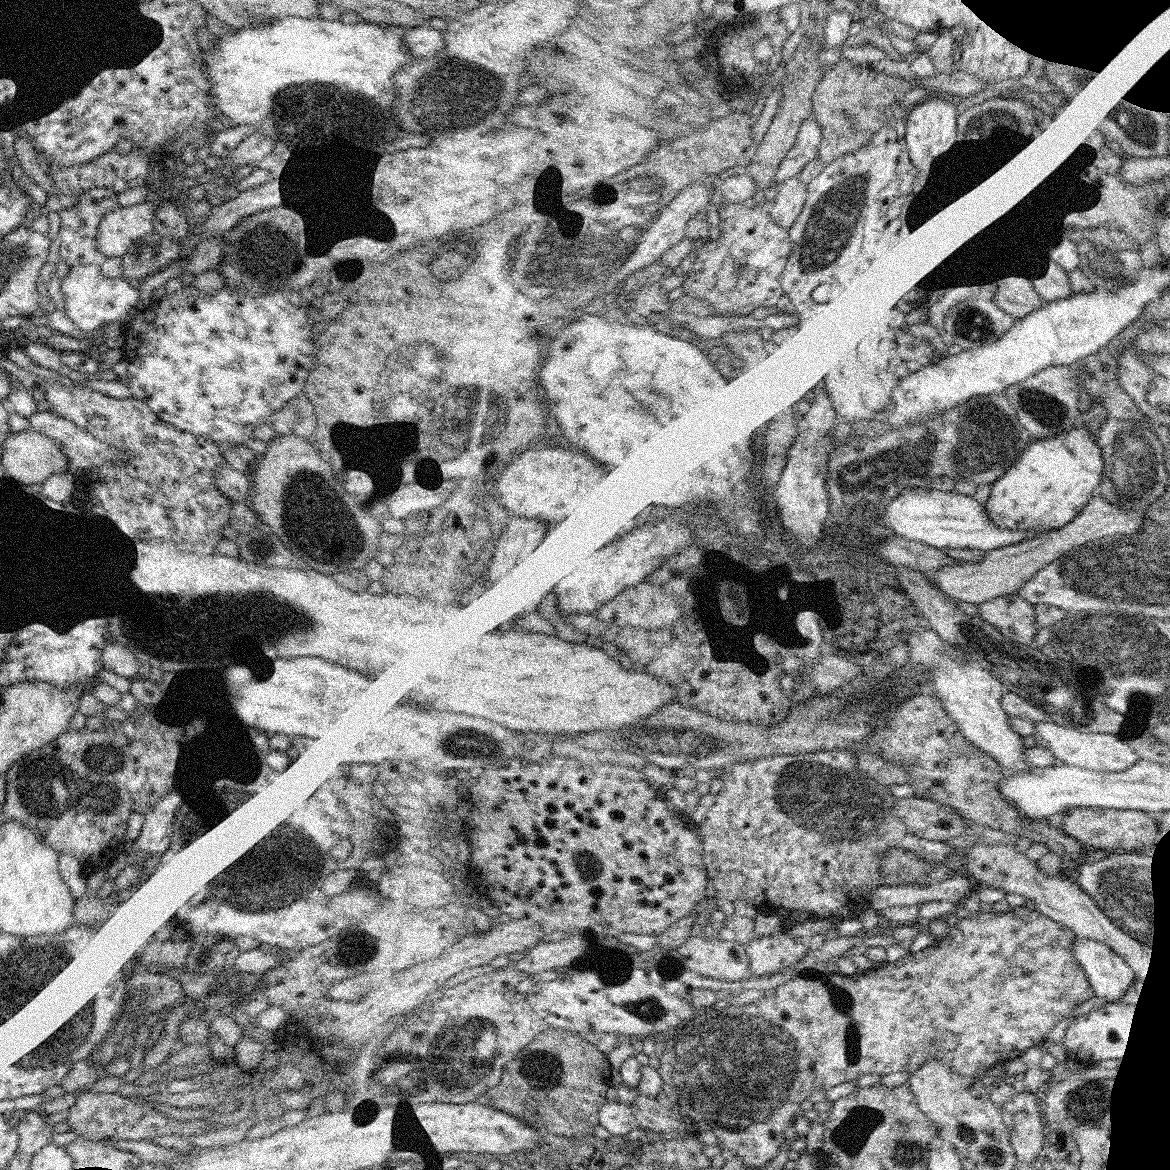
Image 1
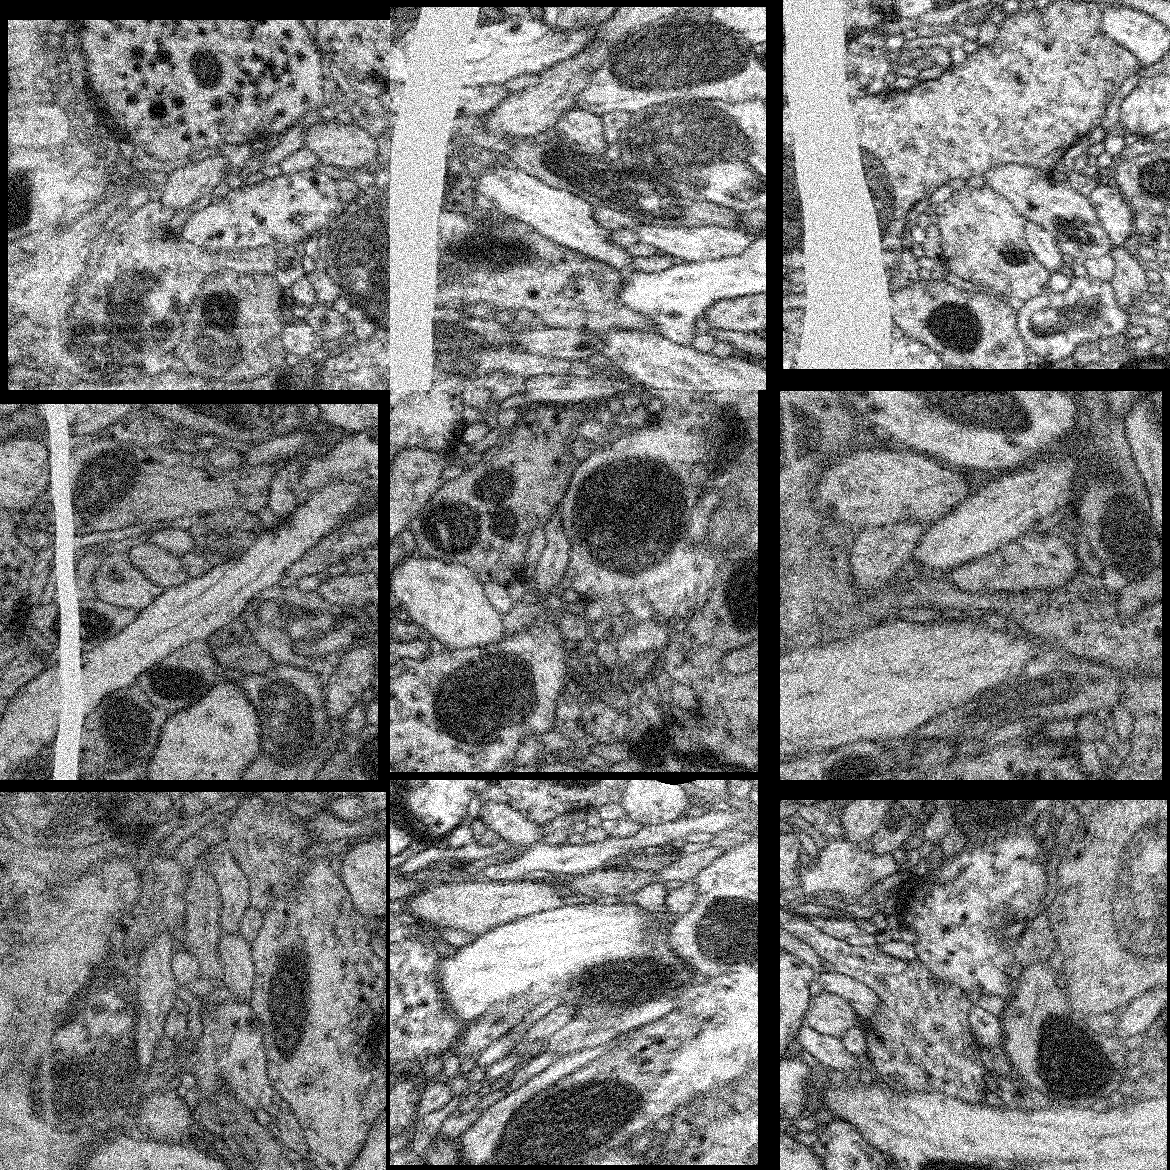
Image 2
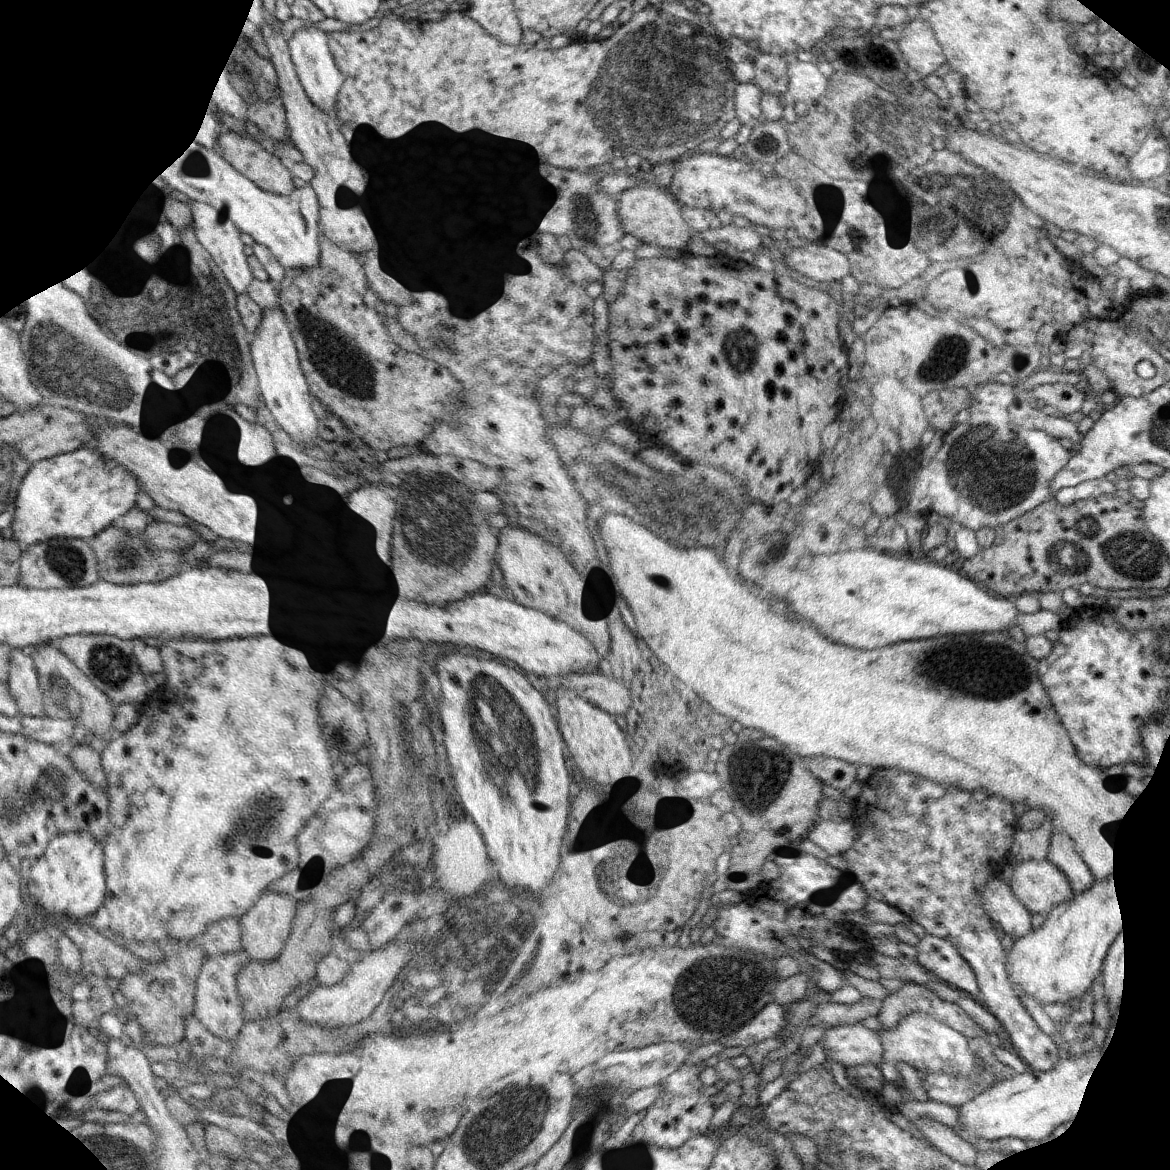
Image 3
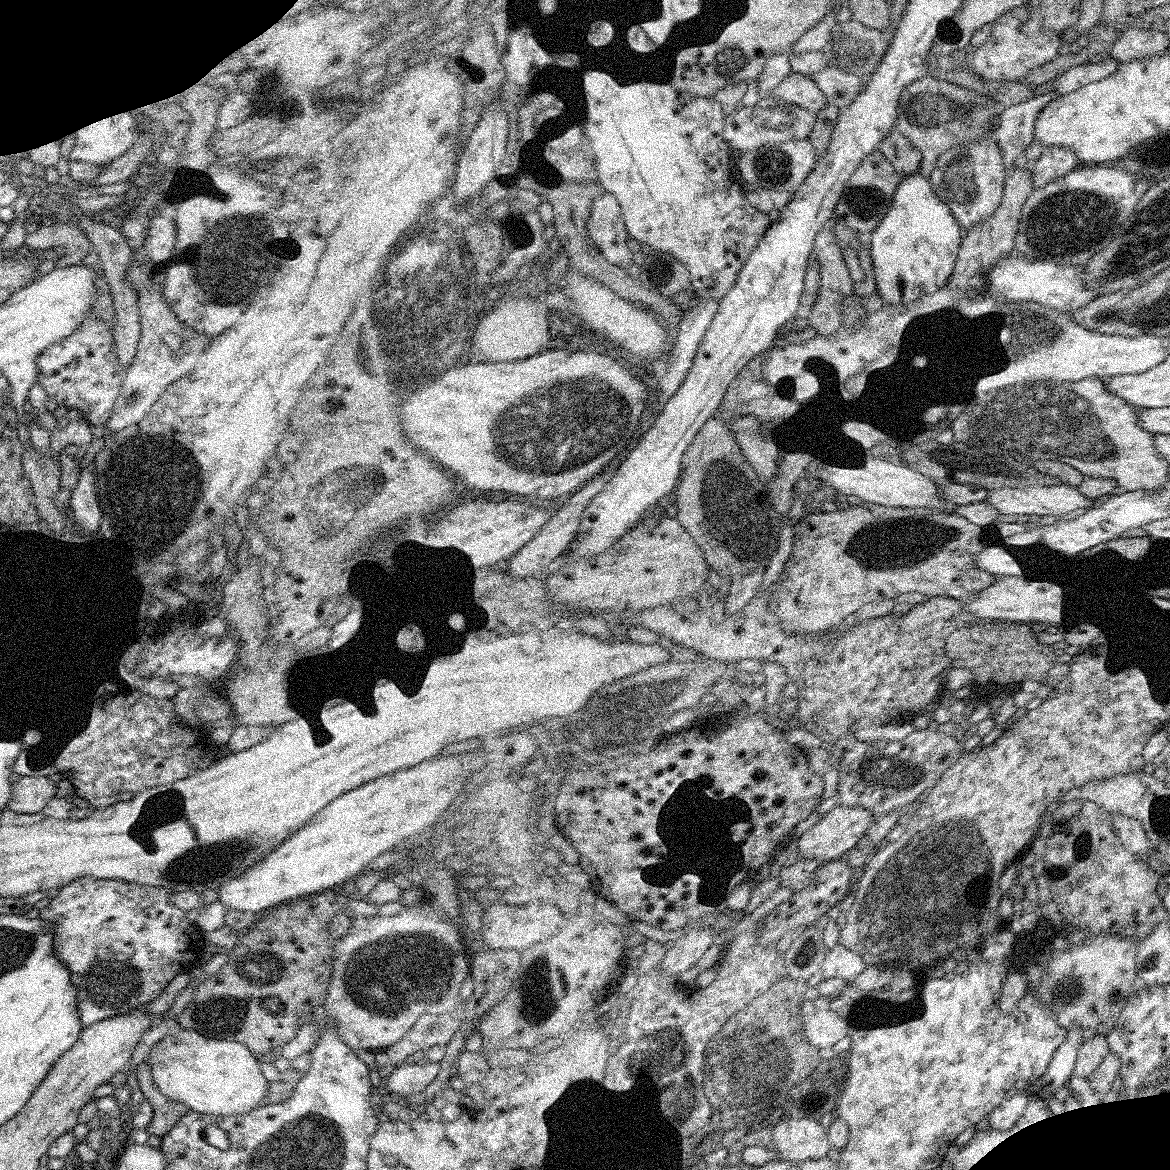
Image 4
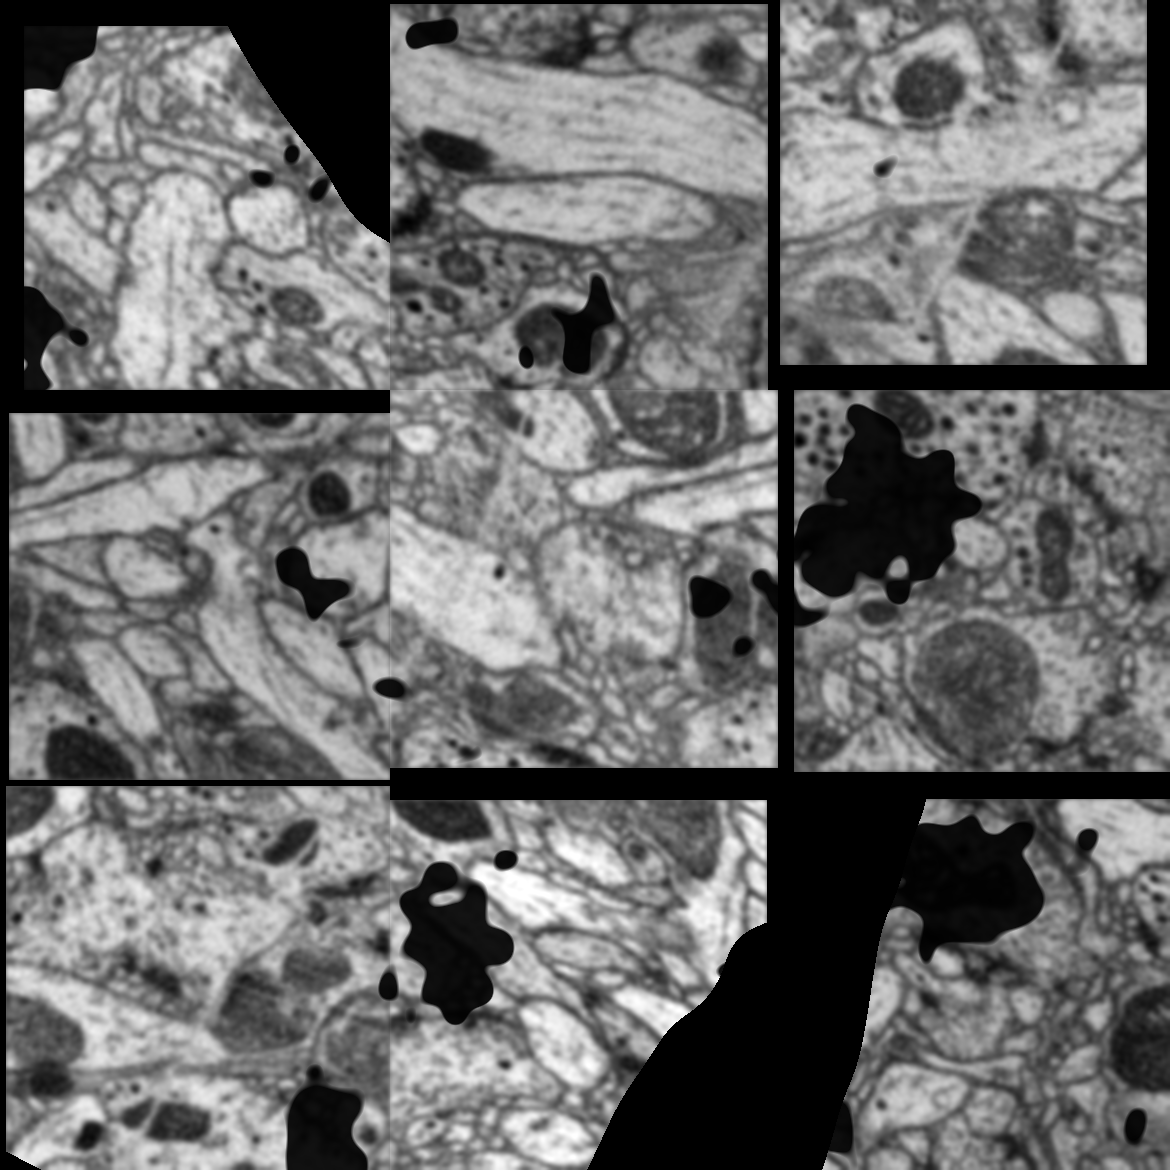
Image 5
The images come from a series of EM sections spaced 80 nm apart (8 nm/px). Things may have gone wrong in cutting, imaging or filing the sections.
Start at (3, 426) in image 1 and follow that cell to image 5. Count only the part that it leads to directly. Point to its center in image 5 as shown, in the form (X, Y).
(904, 1094)

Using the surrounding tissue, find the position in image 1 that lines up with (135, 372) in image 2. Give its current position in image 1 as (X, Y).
(439, 1101)

